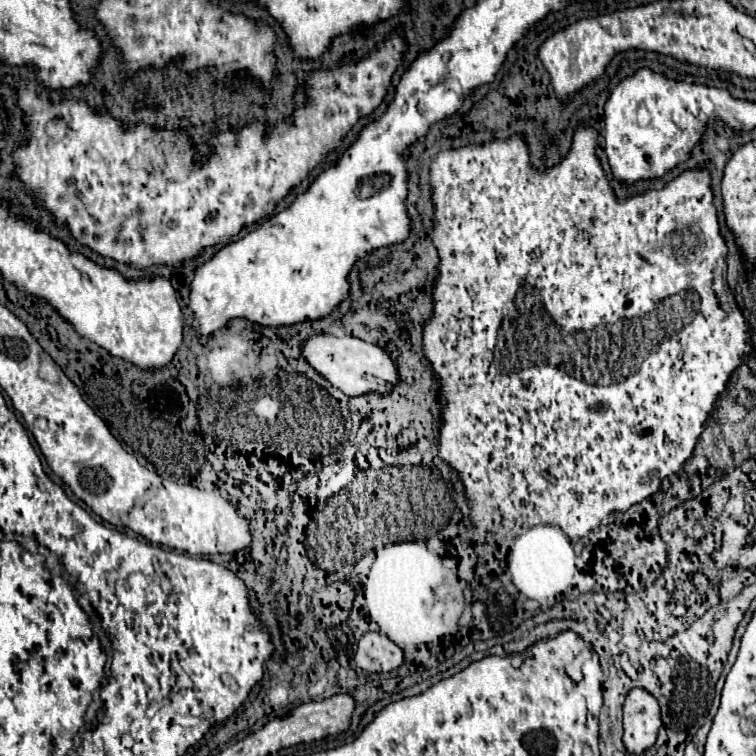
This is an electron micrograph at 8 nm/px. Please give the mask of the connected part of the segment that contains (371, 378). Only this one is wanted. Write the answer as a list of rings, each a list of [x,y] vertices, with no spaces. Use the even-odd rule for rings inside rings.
[[[318,332],[316,336],[308,336],[308,340],[304,340],[300,352],[320,376],[324,376],[332,386],[348,396],[360,396],[366,392],[386,394],[398,382],[396,362],[382,348],[354,336],[334,336],[332,332]]]

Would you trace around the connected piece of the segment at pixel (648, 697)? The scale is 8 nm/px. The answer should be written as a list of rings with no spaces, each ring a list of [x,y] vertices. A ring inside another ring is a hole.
[[[632,688],[624,702],[624,746],[630,754],[642,754],[654,746],[662,726],[658,700],[644,688]]]

